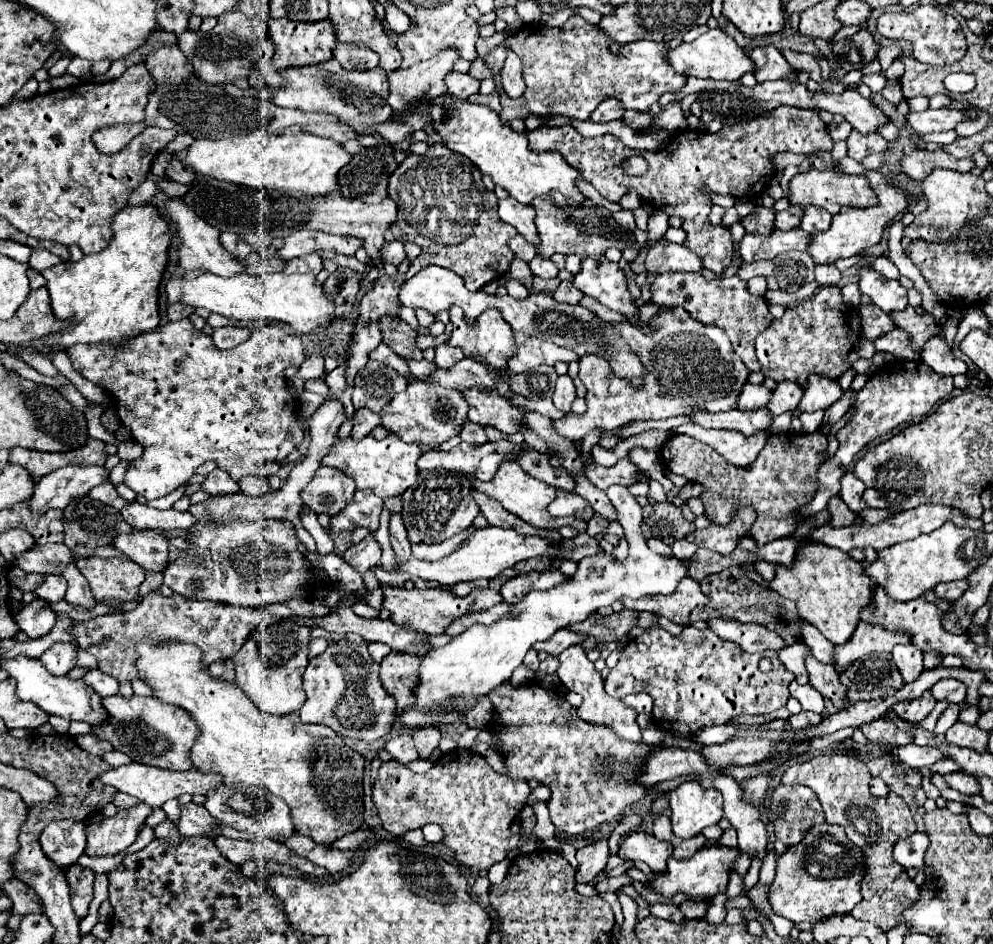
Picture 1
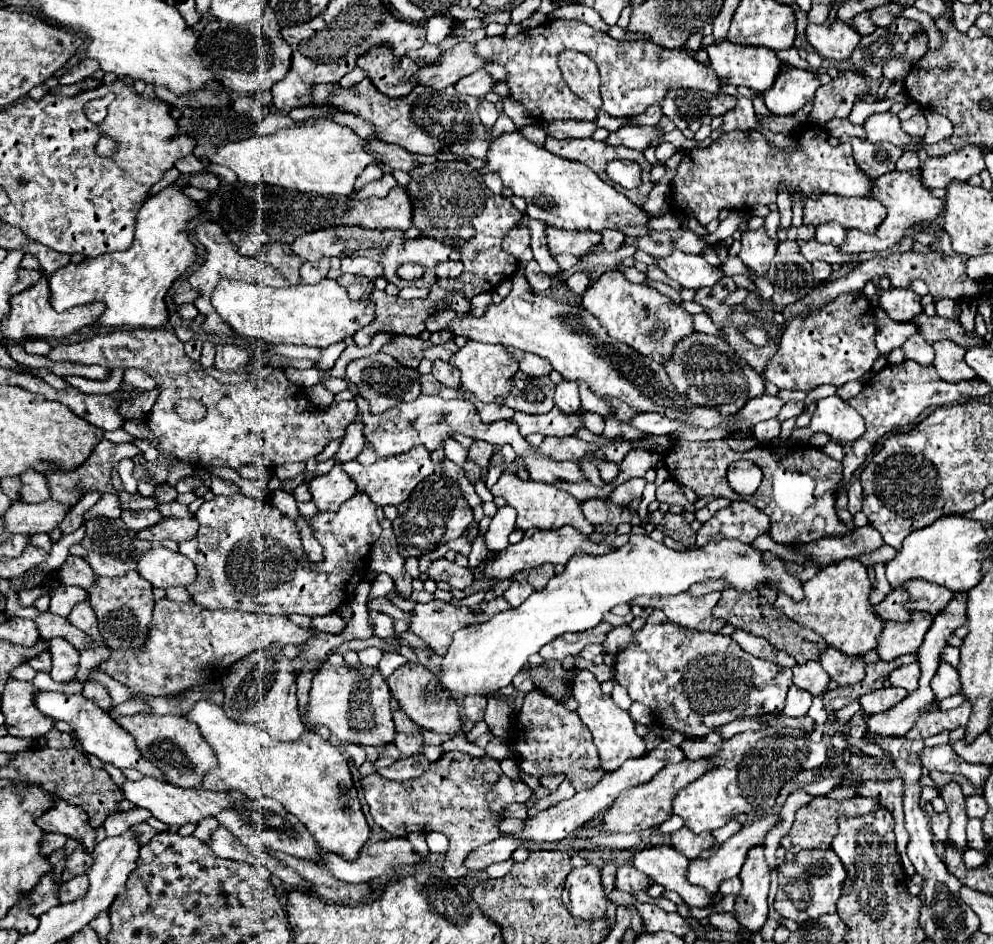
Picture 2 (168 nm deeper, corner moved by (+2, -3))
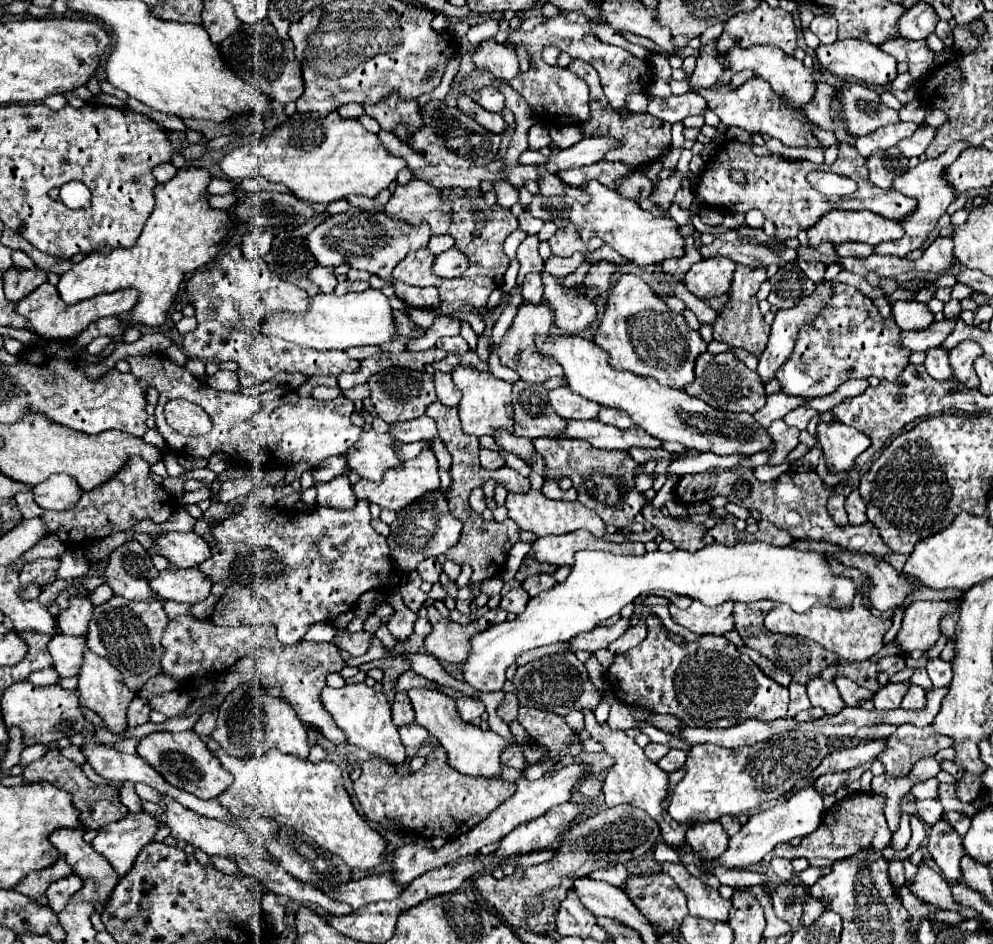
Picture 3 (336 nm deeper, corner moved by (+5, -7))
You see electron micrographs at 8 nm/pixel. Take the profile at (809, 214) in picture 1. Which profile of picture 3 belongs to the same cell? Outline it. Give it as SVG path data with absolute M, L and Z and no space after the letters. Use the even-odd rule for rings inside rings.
M842 242L842 244L834 244L834 246L840 256L870 256L870 252L872 252L872 246L862 244L862 242Z

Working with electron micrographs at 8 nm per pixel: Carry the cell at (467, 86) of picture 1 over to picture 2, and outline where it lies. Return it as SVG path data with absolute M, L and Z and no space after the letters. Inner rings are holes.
M483 68L461 78L461 82L455 84L459 94L467 94L467 96L475 96L475 98L487 96L489 92L493 92L493 86L495 86L495 80Z

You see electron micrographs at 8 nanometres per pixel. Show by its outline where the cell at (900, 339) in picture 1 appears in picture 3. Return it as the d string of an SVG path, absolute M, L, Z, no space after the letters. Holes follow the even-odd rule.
M942 348L926 350L924 366L926 366L926 370L932 378L938 378L938 380L952 378L952 370L950 370L950 364L948 364L948 358L946 358L946 350L942 350Z

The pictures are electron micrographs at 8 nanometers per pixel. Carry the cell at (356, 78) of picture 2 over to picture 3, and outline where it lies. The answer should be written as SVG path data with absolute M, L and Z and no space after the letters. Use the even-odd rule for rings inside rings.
M362 104L342 105L337 111L340 116L344 116L344 118L358 118L358 116L362 116L362 114L364 114L364 108L362 108Z

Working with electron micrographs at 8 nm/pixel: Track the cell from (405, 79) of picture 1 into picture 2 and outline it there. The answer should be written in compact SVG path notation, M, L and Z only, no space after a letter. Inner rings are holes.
M461 42L453 50L447 50L439 62L439 66L425 66L417 72L419 84L433 86L433 88L445 88L455 82L459 82L463 76L479 70L489 60L481 58L475 50L475 44Z

